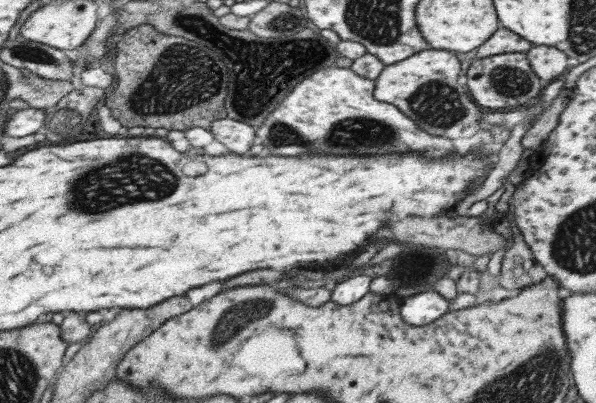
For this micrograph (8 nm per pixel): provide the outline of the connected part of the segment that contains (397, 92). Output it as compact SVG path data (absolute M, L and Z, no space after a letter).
M426 49L400 62L385 65L374 80L373 97L378 102L387 102L398 108L402 114L432 136L450 138L468 138L478 130L481 115L472 103L471 97L464 92L464 86L458 84L461 64L450 51Z

